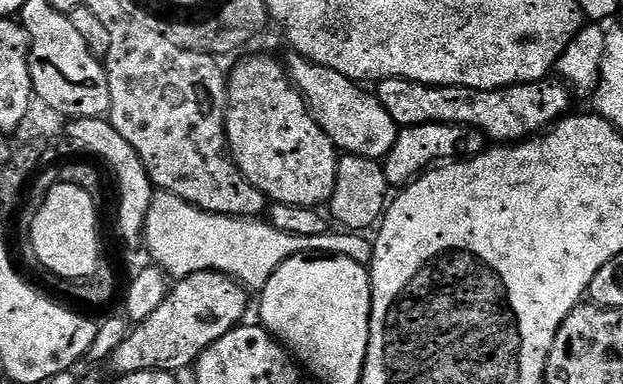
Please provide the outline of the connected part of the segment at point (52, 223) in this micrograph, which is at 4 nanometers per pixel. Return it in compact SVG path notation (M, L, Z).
M56 185L45 196L45 201L36 206L37 214L33 217L33 226L29 229L29 241L33 244L33 253L37 256L37 261L45 269L50 269L57 277L66 277L69 283L81 283L92 278L93 274L101 268L103 258L101 258L101 241L97 238L97 209L98 202L83 191L83 187L74 185Z

